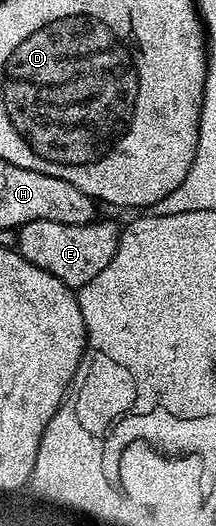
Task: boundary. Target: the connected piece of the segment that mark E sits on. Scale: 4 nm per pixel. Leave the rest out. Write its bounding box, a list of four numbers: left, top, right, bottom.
[16,218,121,290]

